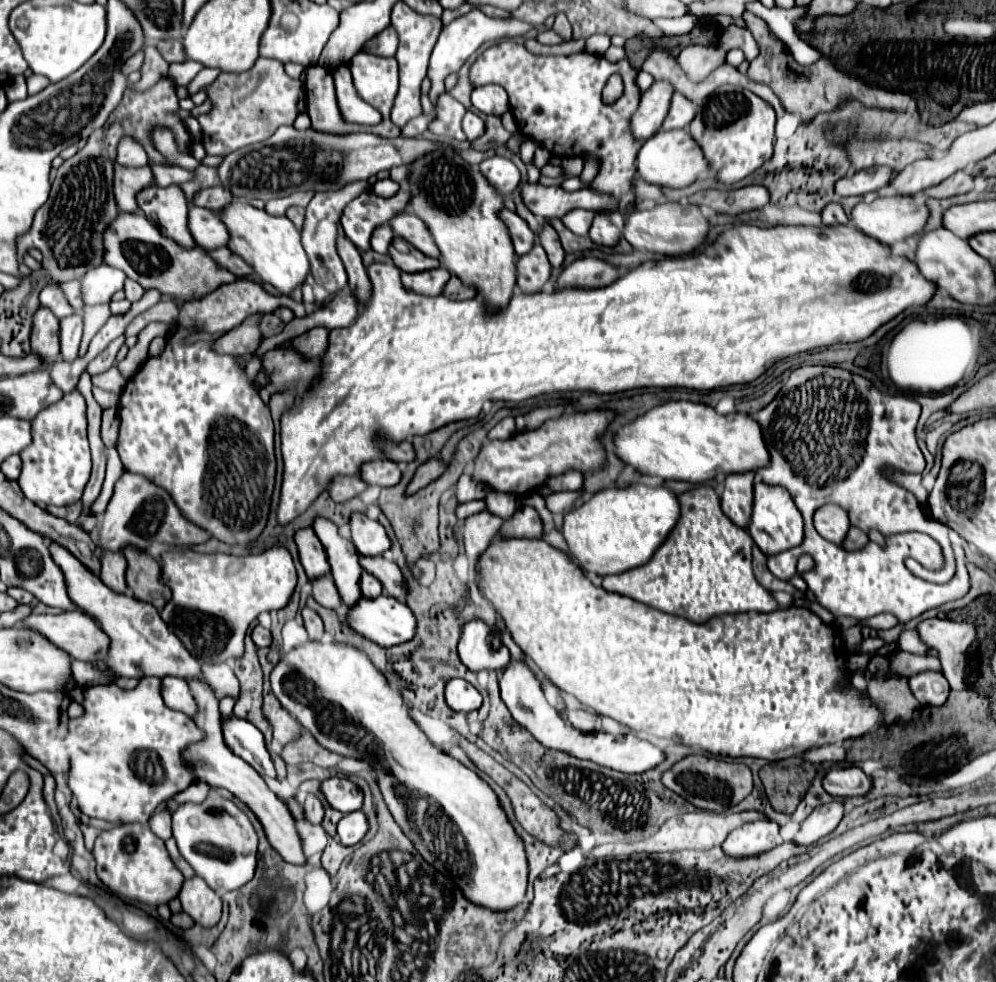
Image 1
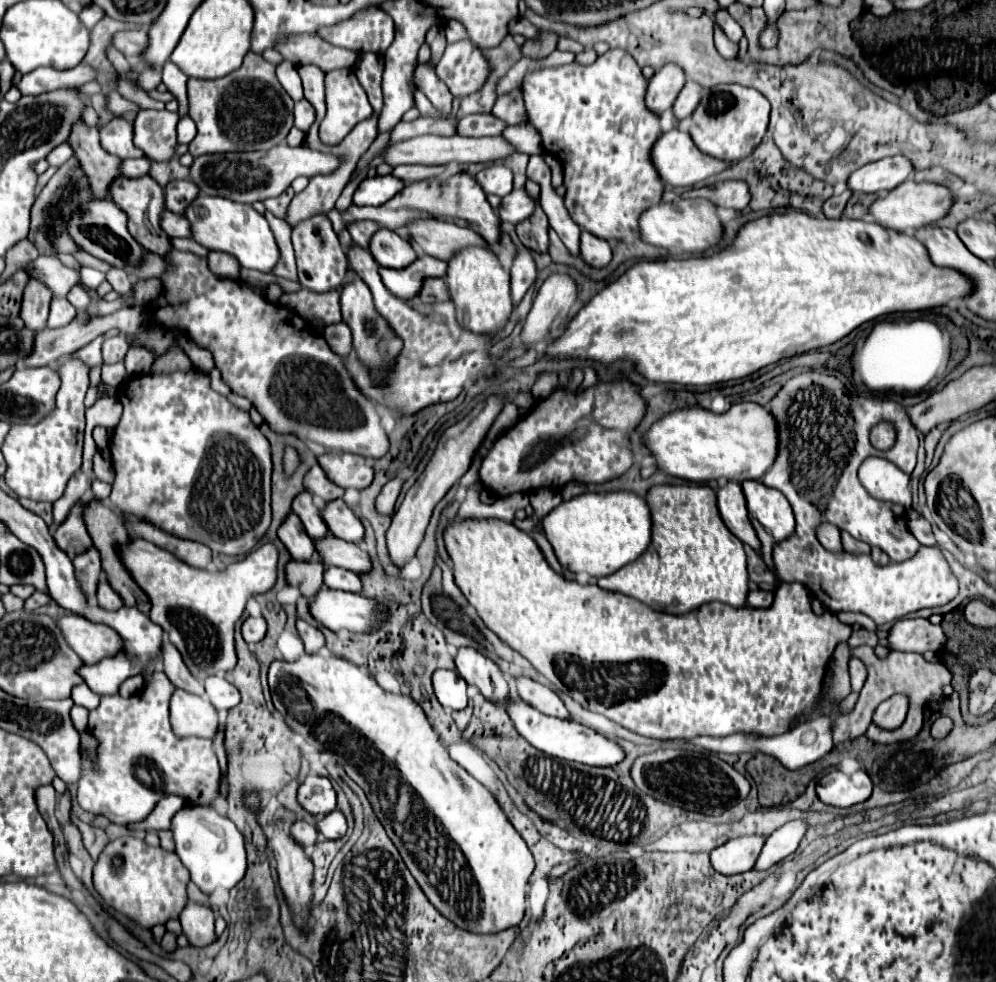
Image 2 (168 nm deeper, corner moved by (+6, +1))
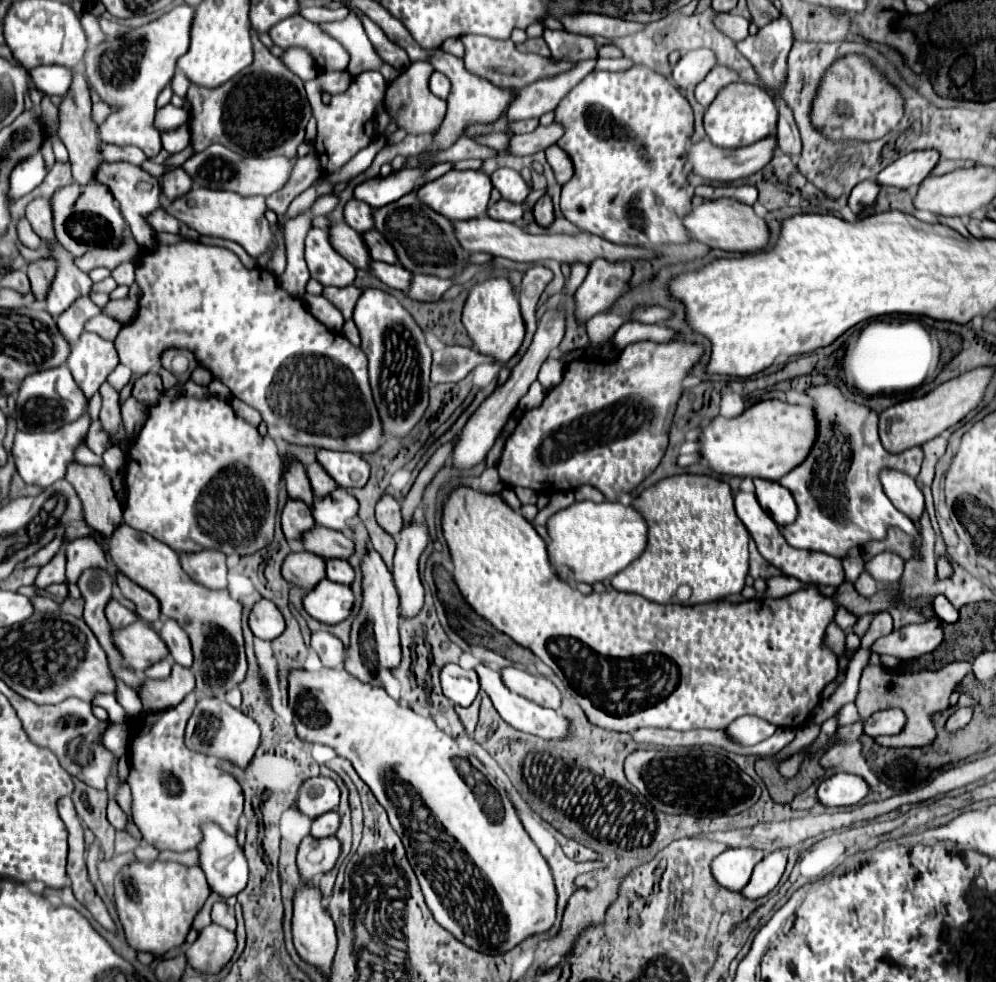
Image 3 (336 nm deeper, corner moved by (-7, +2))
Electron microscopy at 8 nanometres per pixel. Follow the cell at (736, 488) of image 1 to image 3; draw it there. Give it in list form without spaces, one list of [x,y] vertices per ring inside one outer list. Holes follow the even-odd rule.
[[[735,492],[735,510],[739,520],[745,524],[745,528],[749,530],[751,538],[755,540],[761,556],[771,562],[775,568],[779,568],[783,574],[793,576],[797,580],[801,580],[803,584],[821,584],[821,586],[837,586],[843,584],[845,576],[843,576],[843,568],[841,562],[833,556],[821,554],[821,552],[813,552],[813,550],[795,550],[789,544],[785,544],[785,538],[781,536],[777,524],[773,524],[773,520],[769,520],[769,516],[765,516],[765,510],[757,504],[755,494],[751,492]]]

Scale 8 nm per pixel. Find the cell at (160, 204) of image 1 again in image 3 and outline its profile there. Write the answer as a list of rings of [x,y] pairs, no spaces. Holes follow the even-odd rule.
[[[105,162],[101,166],[101,172],[97,174],[97,180],[103,182],[105,186],[109,186],[109,190],[113,192],[115,200],[119,202],[121,214],[125,216],[125,222],[127,222],[131,234],[135,236],[137,244],[141,246],[141,250],[155,250],[157,248],[157,244],[155,244],[155,232],[153,232],[153,228],[149,228],[147,218],[149,218],[149,214],[153,210],[157,210],[161,206],[161,202],[159,202],[159,198],[161,198],[161,184],[159,184],[159,180],[153,178],[143,168],[127,164],[127,162],[115,162],[115,164]]]

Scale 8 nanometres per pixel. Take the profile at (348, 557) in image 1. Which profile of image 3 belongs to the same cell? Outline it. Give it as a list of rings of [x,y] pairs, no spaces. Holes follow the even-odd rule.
[[[283,456],[285,460],[285,482],[287,482],[287,492],[289,498],[293,500],[303,500],[307,506],[313,506],[313,488],[309,484],[307,472],[299,462],[293,462],[291,458]]]

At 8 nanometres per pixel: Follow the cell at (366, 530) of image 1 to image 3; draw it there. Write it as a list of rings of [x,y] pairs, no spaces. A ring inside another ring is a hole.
[[[337,488],[337,492],[331,492],[329,496],[315,500],[313,504],[315,522],[339,532],[351,530],[349,522],[357,516],[357,512],[359,512],[359,502],[345,488]]]

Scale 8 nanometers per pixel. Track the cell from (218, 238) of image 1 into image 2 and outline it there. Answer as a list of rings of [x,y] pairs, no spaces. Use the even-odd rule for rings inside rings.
[[[164,211],[164,217],[160,217],[160,227],[168,237],[192,237],[190,225],[184,215],[174,215],[170,211]]]

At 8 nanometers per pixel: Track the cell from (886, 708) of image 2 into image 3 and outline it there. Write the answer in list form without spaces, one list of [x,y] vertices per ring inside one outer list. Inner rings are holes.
[[[889,708],[889,710],[879,710],[875,712],[873,718],[865,720],[865,734],[869,736],[881,736],[881,734],[899,734],[905,728],[907,716],[901,708]]]

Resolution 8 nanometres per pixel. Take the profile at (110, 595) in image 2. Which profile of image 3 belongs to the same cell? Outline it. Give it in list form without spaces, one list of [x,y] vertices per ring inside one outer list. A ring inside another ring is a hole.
[[[117,598],[109,600],[109,604],[105,608],[105,614],[107,614],[109,624],[115,626],[115,628],[121,628],[121,626],[127,626],[127,624],[135,622],[135,616]]]

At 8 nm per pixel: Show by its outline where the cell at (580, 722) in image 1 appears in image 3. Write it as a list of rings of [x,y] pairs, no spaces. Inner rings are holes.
[[[513,666],[503,668],[501,676],[505,680],[505,686],[509,686],[509,690],[525,696],[527,700],[533,700],[539,706],[553,708],[553,710],[561,708],[561,700],[563,700],[561,692],[545,676],[535,676],[535,674],[529,674],[529,672],[513,668]]]

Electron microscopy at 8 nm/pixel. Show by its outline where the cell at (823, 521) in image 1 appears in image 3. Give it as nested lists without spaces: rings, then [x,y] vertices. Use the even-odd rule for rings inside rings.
[[[851,548],[849,554],[847,554],[841,562],[843,562],[843,570],[845,570],[845,580],[853,584],[853,580],[857,580],[857,576],[859,576],[859,574],[863,572],[863,568],[865,568],[859,548]]]

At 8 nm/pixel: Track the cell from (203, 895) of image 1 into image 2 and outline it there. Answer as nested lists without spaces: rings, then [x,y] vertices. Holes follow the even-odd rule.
[[[188,901],[180,913],[180,923],[190,947],[208,947],[216,941],[214,911],[210,907]]]

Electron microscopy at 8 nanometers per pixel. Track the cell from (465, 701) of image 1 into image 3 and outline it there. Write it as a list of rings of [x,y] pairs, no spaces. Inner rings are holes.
[[[447,664],[441,670],[443,694],[459,706],[471,706],[479,692],[479,678],[475,670],[463,670],[459,664]]]

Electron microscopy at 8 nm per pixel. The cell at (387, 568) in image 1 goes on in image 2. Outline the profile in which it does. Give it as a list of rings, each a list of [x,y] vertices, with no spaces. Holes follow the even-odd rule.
[[[328,533],[328,537],[314,541],[314,545],[316,545],[320,563],[324,563],[328,567],[336,565],[336,567],[344,567],[354,573],[364,573],[370,569],[370,559],[368,559],[366,551],[360,551],[360,547],[356,543],[340,541],[338,537]]]

